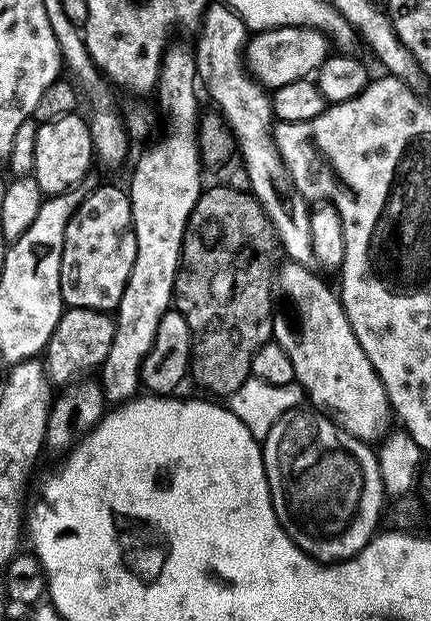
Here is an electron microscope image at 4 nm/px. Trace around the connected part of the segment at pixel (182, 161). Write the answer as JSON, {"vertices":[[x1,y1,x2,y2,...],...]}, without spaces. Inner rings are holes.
{"vertices":[[176,42,165,47,155,87,157,102,161,105,162,112,169,117,169,124,165,128,165,135,158,142,150,141,148,143,150,146,138,156,137,163,133,166,133,175,129,178,129,186,127,185,131,220,135,228,135,264,123,288,121,303,117,305,115,311,117,327,115,340,111,340,111,352,107,352,107,360,103,360,103,364,99,367,99,381,105,393,105,401,109,404,120,404,138,393,141,386,141,365,155,338,155,328,159,326,159,320,165,315,165,311,170,309,173,301,173,281,177,274,177,266,180,264,184,232,203,189,201,183,203,154,199,149,199,118,197,122,197,90,199,94,197,55,190,47,188,50,183,43]]}

